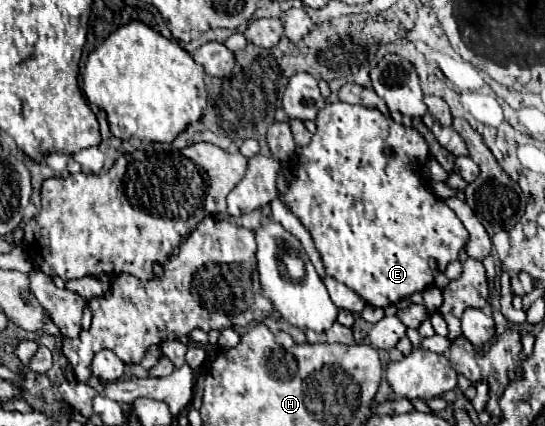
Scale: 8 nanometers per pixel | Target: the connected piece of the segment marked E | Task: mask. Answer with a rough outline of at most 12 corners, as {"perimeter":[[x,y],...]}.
{"perimeter":[[327,103],[281,201],[373,307],[467,243],[419,131]]}

